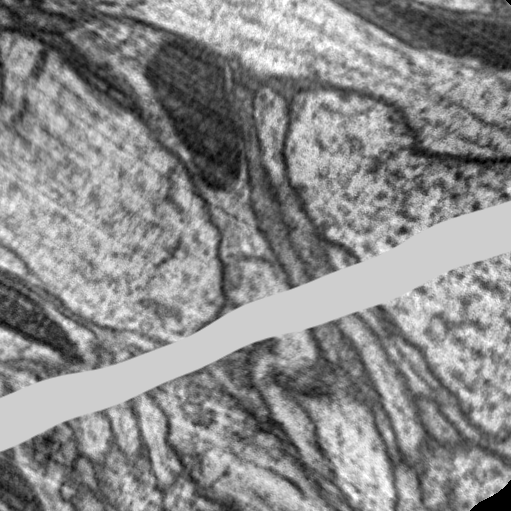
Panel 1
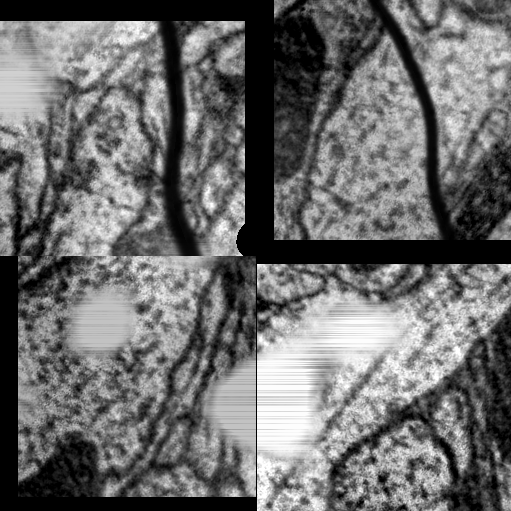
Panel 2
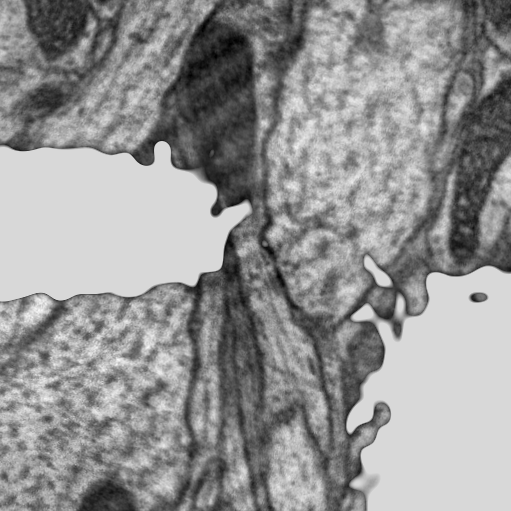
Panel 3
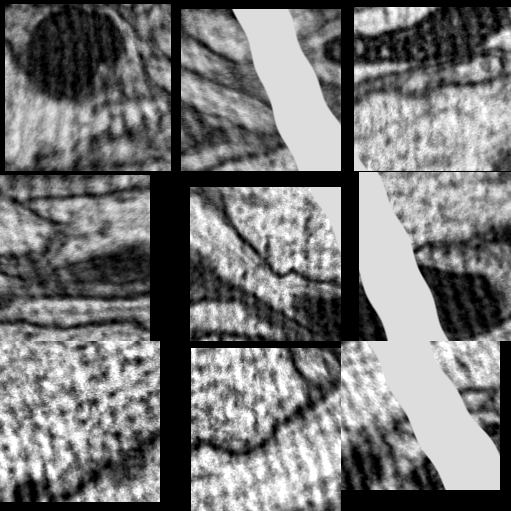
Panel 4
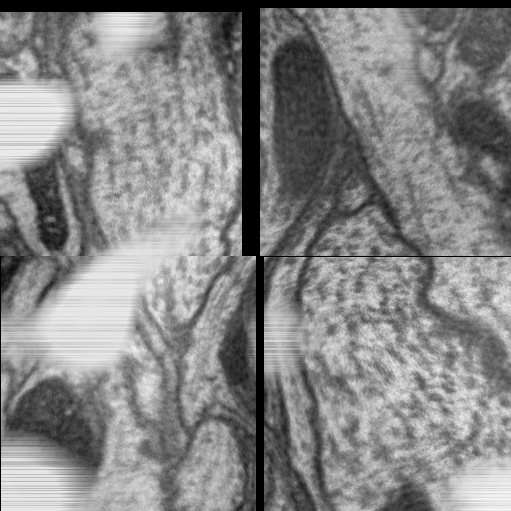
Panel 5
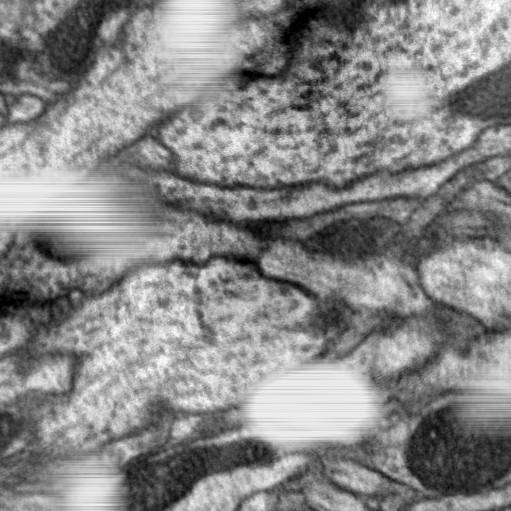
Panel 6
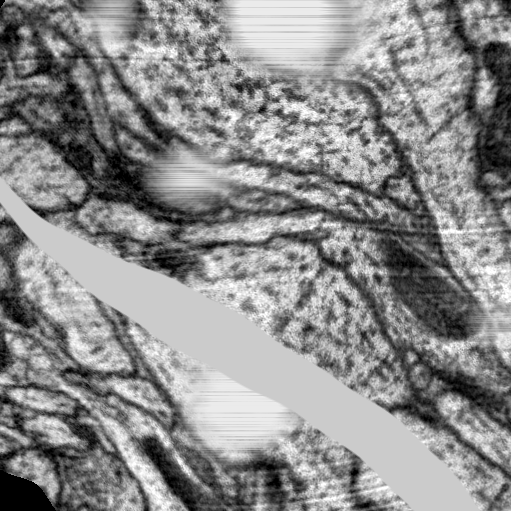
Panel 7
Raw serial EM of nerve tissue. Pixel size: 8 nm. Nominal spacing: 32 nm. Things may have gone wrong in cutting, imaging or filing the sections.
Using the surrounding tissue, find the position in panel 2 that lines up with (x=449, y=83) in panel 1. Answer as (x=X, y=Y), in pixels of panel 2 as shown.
(x=280, y=462)

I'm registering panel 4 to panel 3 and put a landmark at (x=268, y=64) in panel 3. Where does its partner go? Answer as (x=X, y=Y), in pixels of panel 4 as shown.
(x=468, y=258)

